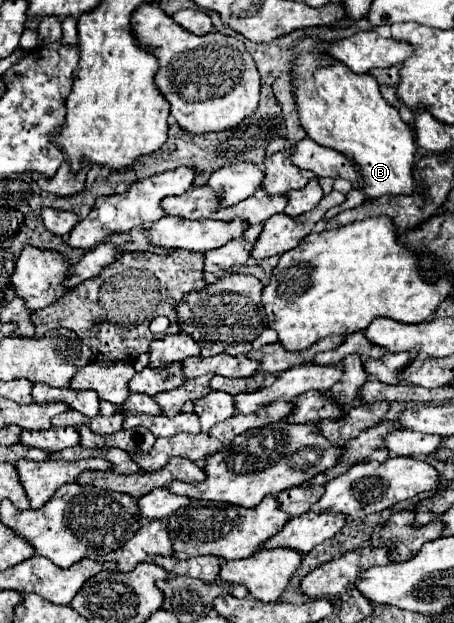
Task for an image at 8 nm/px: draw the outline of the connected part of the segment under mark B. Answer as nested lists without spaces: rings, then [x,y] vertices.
[[[316,38],[298,40],[292,60],[292,70],[298,76],[298,112],[306,134],[316,144],[348,156],[348,160],[358,166],[358,184],[368,198],[418,192],[418,182],[412,176],[416,156],[414,130],[404,124],[398,110],[382,98],[374,76],[354,74],[334,60],[326,68],[318,66],[316,60],[328,54],[318,52],[316,44]]]

